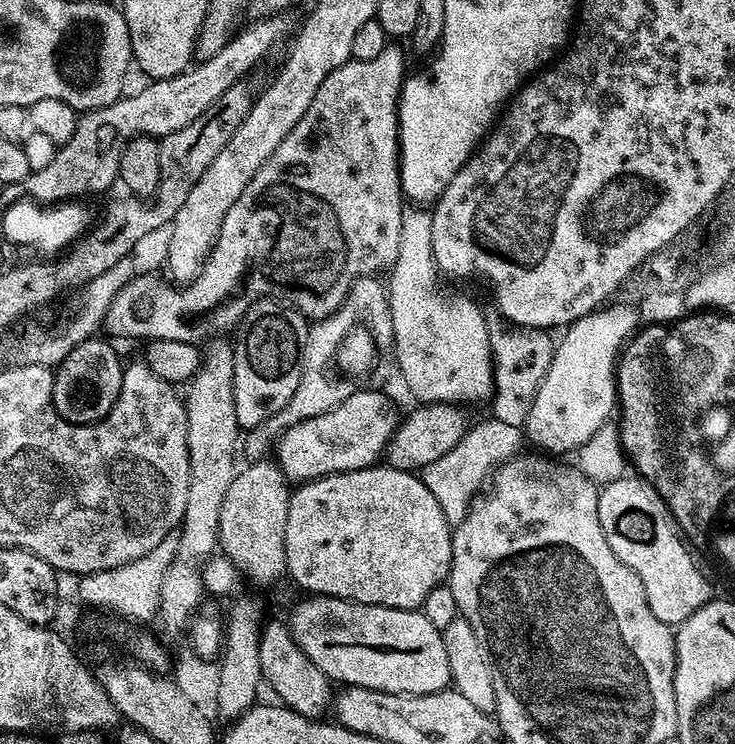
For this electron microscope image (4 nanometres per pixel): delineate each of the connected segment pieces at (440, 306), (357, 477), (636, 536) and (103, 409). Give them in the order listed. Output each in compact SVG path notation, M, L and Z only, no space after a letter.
M405 207L399 257L390 270L391 278L388 278L388 304L391 306L391 325L394 326L392 350L396 352L396 362L407 388L419 403L469 406L474 402L486 402L495 389L487 317L472 301L450 298L437 289L440 271L433 254L431 225L432 215L427 209Z
M373 466L323 476L289 495L287 575L308 594L420 610L426 594L441 587L452 570L453 531L417 473Z
M633 474L603 485L598 498L598 522L602 522L602 534L606 534L610 550L614 550L614 554L642 578L646 602L650 602L650 610L654 610L658 622L666 622L669 626L684 624L690 614L713 599L714 592L707 578L688 553L689 545L682 536L680 541L676 533L677 525L670 509L647 480Z
M91 338L74 346L52 378L52 404L56 413L72 424L96 424L104 420L122 390L125 365L120 364L120 356L112 345L115 343L108 338L98 339Z

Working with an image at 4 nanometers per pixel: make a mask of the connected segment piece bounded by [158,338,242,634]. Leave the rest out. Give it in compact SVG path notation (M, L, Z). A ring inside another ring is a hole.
M224 338L213 339L203 349L201 366L187 385L188 396L186 392L184 400L190 450L190 486L179 528L180 550L165 573L158 613L163 628L172 634L181 633L187 627L191 616L199 609L201 598L204 598L200 569L219 547L218 519L222 512L222 501L238 471L236 452L238 456L242 429L238 426L238 414L234 414L233 345L226 341Z

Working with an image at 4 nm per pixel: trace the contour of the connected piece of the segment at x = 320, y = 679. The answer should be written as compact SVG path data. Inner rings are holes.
M269 619L260 629L260 641L258 642L258 666L265 685L272 687L273 697L278 698L279 703L285 708L293 708L298 714L313 718L323 717L323 712L329 711L334 700L334 688L328 676L306 658L306 654L294 642L292 629L287 623Z

